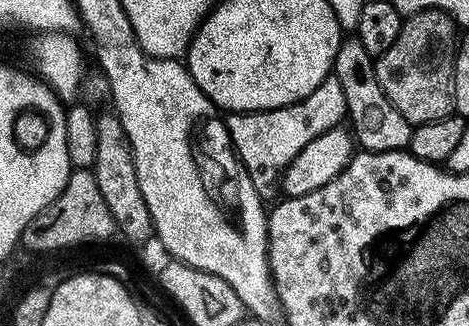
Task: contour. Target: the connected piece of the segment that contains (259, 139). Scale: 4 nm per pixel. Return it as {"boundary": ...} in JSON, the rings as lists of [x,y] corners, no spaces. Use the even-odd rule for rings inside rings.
{"boundary":[[[330,76],[323,80],[323,84],[319,84],[319,88],[315,88],[315,92],[311,92],[311,96],[295,104],[274,110],[233,112],[225,118],[225,126],[233,141],[233,151],[245,165],[245,171],[251,176],[255,188],[262,195],[269,196],[273,188],[275,190],[274,183],[281,178],[295,156],[317,136],[340,127],[346,118],[343,87],[337,78]],[[269,182],[273,182],[273,186]]]}

